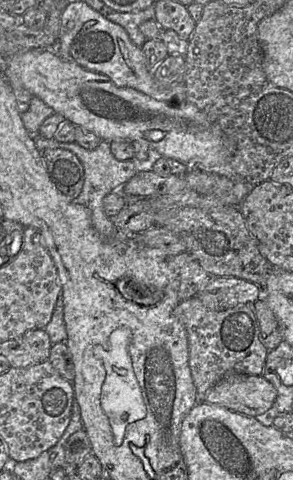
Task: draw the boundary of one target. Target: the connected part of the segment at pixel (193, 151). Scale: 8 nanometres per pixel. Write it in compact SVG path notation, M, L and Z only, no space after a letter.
M54 49L27 50L17 57L22 83L34 97L40 98L66 121L84 127L101 140L143 140L161 157L200 170L225 162L231 154L231 143L226 135L194 104L172 104L130 87L118 87L107 75L63 60Z

